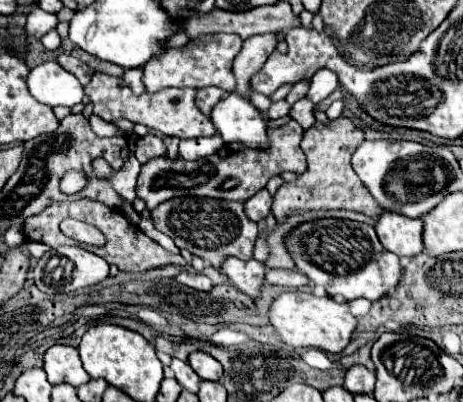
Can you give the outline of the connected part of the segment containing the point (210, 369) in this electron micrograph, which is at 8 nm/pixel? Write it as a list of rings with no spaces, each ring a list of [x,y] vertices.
[[[192,352],[188,356],[188,364],[194,368],[194,372],[202,380],[220,380],[222,378],[222,366],[206,352]]]

